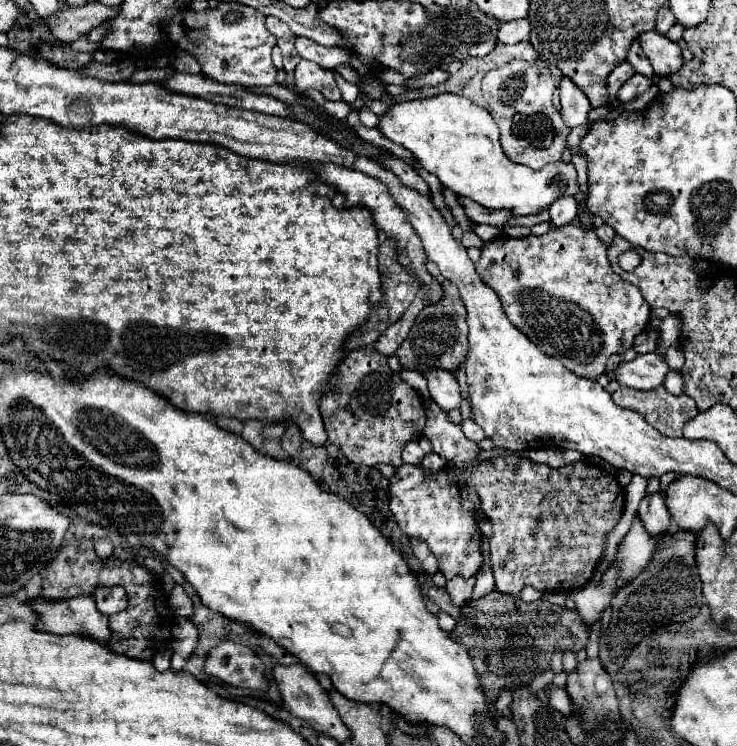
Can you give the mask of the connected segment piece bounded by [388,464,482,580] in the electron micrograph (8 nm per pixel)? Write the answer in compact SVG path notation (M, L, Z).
M402 464L396 468L396 474L390 478L390 512L394 514L398 526L410 536L418 536L428 544L432 554L438 560L438 568L447 580L454 576L470 578L478 572L480 560L480 530L476 518L468 514L460 504L460 490L446 472L432 476L424 474L422 466Z

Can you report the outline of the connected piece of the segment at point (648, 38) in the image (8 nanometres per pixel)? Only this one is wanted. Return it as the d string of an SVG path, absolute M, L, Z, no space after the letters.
M644 32L638 40L640 40L656 76L668 78L668 76L680 72L680 68L684 66L680 46L672 40L668 40L666 36L662 36L658 32Z

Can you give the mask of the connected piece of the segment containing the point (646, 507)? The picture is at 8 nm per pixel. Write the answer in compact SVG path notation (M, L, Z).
M660 494L646 496L640 502L638 516L640 516L640 520L644 524L644 530L648 534L652 534L652 536L668 534L668 530L670 530L670 514L668 514L668 508L666 508L664 498Z

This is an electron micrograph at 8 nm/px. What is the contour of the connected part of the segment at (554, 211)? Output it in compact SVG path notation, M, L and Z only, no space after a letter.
M562 196L560 200L556 200L556 204L552 204L552 208L548 210L552 228L568 226L576 218L576 210L578 210L578 202L574 196Z

